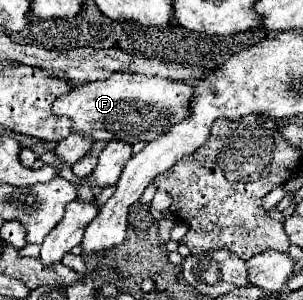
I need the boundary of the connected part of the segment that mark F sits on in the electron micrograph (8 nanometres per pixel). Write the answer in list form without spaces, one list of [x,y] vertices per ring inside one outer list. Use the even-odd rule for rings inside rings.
[[[116,73],[100,83],[84,83],[74,87],[68,95],[56,99],[54,111],[56,115],[70,117],[76,133],[90,135],[96,141],[154,141],[156,137],[168,133],[172,125],[190,117],[188,103],[192,101],[192,93],[192,85],[184,81]]]

